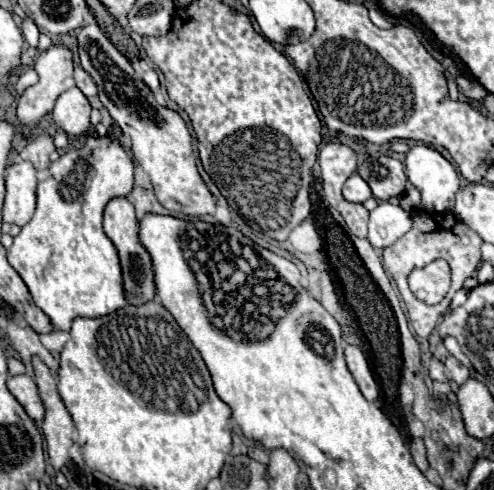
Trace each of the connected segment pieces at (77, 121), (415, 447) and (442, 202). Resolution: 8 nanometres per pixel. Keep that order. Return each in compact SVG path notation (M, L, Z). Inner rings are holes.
M74 86L58 96L52 110L52 118L66 134L80 136L90 126L90 112L92 106L88 98L82 94L80 88Z
M412 438L410 440L410 454L416 462L416 466L426 472L428 470L428 462L426 462L426 448L424 448L424 440L422 438Z
M416 144L408 150L406 160L406 176L408 180L420 190L422 194L422 208L428 214L444 214L444 212L452 212L452 204L456 198L456 192L460 188L460 178L456 168L434 148L426 146L426 144Z

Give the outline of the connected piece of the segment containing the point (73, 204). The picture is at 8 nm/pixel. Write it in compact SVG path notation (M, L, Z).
M110 132L110 134L106 134L106 136L98 136L98 134L96 134L96 136L88 136L82 148L70 150L70 152L62 154L56 162L52 162L52 164L50 164L50 170L48 170L48 178L42 180L42 182L38 182L36 212L34 212L32 220L30 220L26 226L22 226L20 234L14 236L14 244L12 244L12 248L8 250L8 262L10 262L12 268L20 274L20 278L24 280L24 284L28 286L28 290L30 290L30 294L32 294L32 298L34 298L34 304L50 318L50 322L52 322L52 326L54 326L56 330L68 332L68 330L70 330L70 324L72 324L72 320L74 320L76 316L98 318L98 316L106 316L106 314L110 314L110 312L114 312L114 310L118 310L118 308L122 308L122 306L128 304L128 300L126 300L126 296L124 296L120 258L116 256L116 248L112 248L112 242L108 240L108 236L106 236L104 230L102 230L102 210L104 210L104 206L106 206L108 200L118 198L118 196L126 196L126 194L132 190L132 186L134 186L134 160L132 160L132 154L120 144L120 140L118 140L118 136L116 136L114 132Z

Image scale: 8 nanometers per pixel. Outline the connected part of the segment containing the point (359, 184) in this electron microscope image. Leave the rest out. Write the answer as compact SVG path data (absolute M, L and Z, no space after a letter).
M352 174L352 176L346 180L342 194L344 194L344 198L350 200L350 202L366 202L368 198L372 198L370 186L368 186L358 174Z

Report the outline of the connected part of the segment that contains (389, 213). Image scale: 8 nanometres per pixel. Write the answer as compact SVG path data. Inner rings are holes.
M380 202L370 212L368 222L368 240L374 248L386 248L394 244L412 228L412 214L402 210L398 204Z

